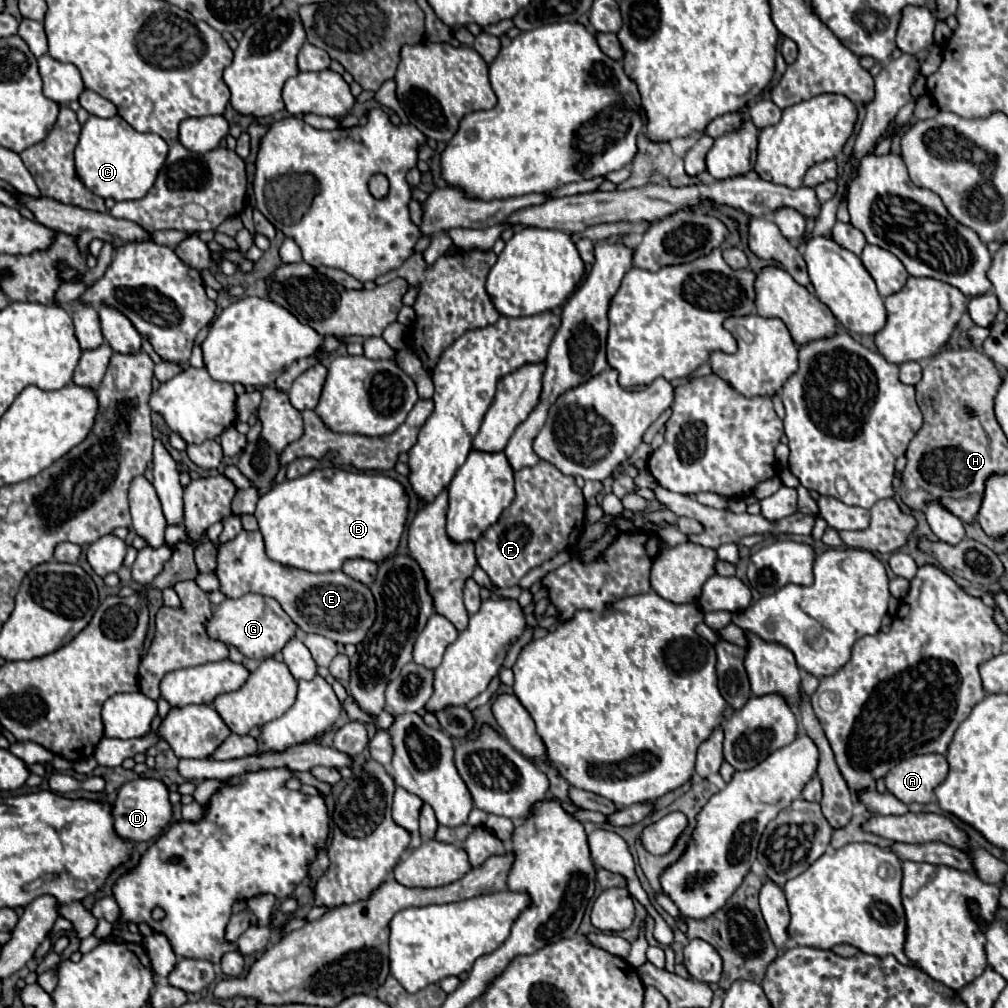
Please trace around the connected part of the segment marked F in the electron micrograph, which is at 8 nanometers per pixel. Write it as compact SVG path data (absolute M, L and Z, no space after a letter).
M541 460L537 466L515 472L515 500L501 514L499 522L475 542L477 562L497 588L511 588L533 568L575 546L585 526L583 520L583 492L577 488L573 476L565 476Z

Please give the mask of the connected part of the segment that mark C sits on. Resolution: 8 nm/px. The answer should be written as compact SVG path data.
M91 116L83 128L75 148L75 168L81 182L101 198L139 200L143 198L167 158L167 142L157 134L143 134L133 130L121 116L97 118Z

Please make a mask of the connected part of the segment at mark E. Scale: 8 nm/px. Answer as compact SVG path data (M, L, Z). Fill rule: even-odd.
M241 530L235 540L217 550L217 576L221 592L227 598L239 598L249 592L271 596L303 632L327 636L337 644L361 644L375 622L375 600L365 584L349 578L341 570L313 574L273 562L265 552L265 542L259 532Z

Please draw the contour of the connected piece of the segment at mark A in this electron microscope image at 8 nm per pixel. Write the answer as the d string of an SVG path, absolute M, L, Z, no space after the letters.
M923 754L901 760L885 776L887 790L905 804L929 804L933 790L947 776L947 760L941 754Z

